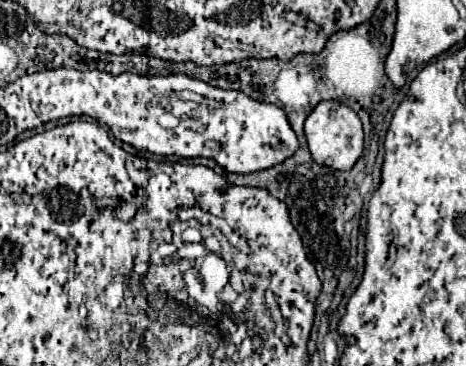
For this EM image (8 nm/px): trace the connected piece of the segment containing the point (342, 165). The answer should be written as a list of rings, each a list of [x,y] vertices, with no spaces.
[[[321,101],[305,119],[305,137],[313,161],[331,169],[351,169],[363,153],[363,129],[357,113],[339,101]]]

